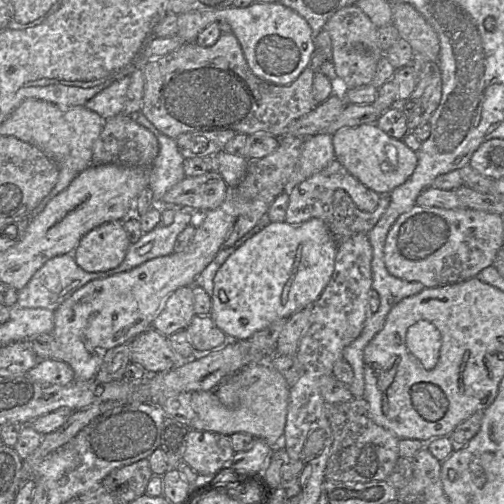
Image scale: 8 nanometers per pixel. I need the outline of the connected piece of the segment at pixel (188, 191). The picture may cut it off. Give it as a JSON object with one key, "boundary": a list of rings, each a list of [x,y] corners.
{"boundary":[[[212,170],[200,176],[186,176],[166,192],[163,202],[210,211],[226,200],[229,191],[220,173]]]}

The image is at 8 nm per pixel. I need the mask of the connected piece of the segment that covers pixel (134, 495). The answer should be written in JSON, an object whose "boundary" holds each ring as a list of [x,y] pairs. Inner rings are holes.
{"boundary":[[[142,459],[111,471],[103,479],[102,486],[123,503],[130,503],[145,494],[153,475],[149,459]]]}

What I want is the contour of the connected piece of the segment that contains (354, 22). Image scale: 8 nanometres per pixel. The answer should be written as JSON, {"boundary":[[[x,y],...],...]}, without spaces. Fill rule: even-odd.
{"boundary":[[[355,4],[338,10],[324,25],[332,42],[332,62],[336,75],[347,89],[371,83],[384,53],[379,46],[378,28]]]}

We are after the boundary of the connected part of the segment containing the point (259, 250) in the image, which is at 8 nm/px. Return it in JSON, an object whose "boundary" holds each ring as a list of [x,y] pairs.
{"boundary":[[[318,218],[301,224],[270,222],[218,269],[211,318],[229,339],[247,340],[272,322],[313,306],[332,277],[337,250],[328,225]]]}

